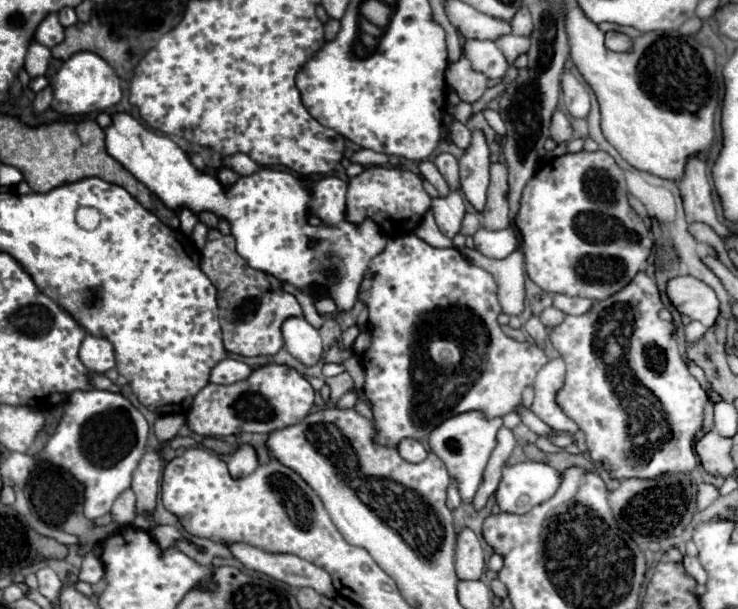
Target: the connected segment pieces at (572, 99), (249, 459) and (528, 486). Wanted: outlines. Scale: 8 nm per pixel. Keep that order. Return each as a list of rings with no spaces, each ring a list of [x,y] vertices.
[[[570,71],[562,75],[562,91],[564,91],[564,105],[568,113],[572,117],[586,117],[590,111],[590,95]]]
[[[248,445],[236,449],[236,451],[228,457],[228,471],[230,471],[232,479],[246,477],[246,475],[250,475],[256,467],[258,467],[256,453],[254,453],[254,449],[248,447]]]
[[[524,461],[506,465],[502,481],[494,493],[500,511],[504,513],[528,513],[538,503],[550,499],[560,485],[560,473],[546,465]]]

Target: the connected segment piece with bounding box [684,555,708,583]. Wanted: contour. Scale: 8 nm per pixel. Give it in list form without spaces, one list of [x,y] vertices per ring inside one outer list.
[[[684,555],[684,567],[686,567],[686,571],[688,571],[698,583],[706,583],[708,575],[706,575],[704,567],[700,565],[700,561],[698,561],[696,557],[688,557],[688,555]]]

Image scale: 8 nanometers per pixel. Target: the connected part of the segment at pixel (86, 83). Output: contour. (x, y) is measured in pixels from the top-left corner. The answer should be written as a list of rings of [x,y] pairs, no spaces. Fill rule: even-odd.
[[[80,51],[66,59],[60,67],[60,71],[50,79],[54,89],[54,101],[52,107],[66,115],[76,113],[90,113],[90,111],[106,111],[108,107],[114,107],[122,99],[120,89],[120,77],[116,71],[96,53]]]

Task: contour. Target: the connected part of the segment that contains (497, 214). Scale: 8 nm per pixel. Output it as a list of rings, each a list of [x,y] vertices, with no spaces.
[[[492,163],[490,165],[490,187],[488,187],[488,201],[482,213],[486,229],[504,229],[510,225],[508,217],[508,167],[506,163]]]

